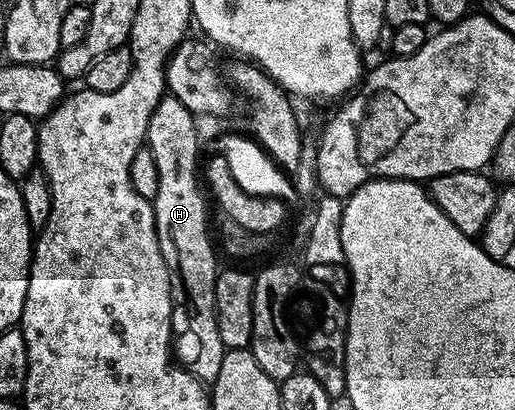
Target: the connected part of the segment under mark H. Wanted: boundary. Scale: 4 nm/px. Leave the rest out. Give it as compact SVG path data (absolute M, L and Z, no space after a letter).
M167 93L158 102L148 121L145 146L150 148L152 157L156 157L156 173L160 173L160 189L156 189L156 197L152 202L160 253L170 274L170 298L174 300L170 314L172 355L203 385L212 385L216 381L216 373L220 373L220 361L224 361L227 347L220 339L220 329L217 328L214 290L220 264L218 265L218 259L214 256L210 235L206 232L206 203L202 200L203 188L200 186L200 159L198 163L198 127L194 123L197 123L194 114L184 105L180 105L177 97Z

